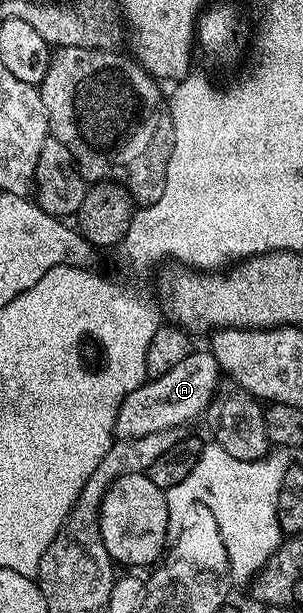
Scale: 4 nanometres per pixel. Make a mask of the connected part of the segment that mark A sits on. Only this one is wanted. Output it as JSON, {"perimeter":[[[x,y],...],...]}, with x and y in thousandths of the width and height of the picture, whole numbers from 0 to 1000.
{"perimeter":[[[640,571],[617,584],[604,584],[604,591],[591,591],[591,597],[551,604],[551,610],[482,618],[479,625],[432,636],[432,643],[419,643],[393,662],[373,703],[396,716],[442,718],[525,701],[597,698],[620,685],[647,679],[653,684],[673,674],[733,618],[729,599],[700,573]]]}

